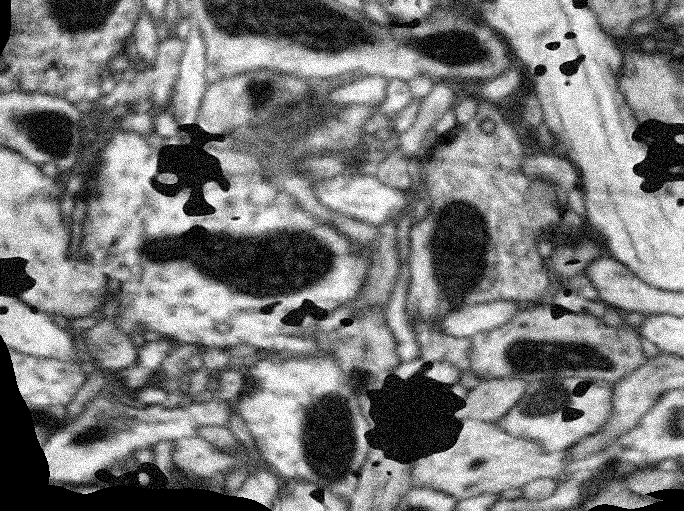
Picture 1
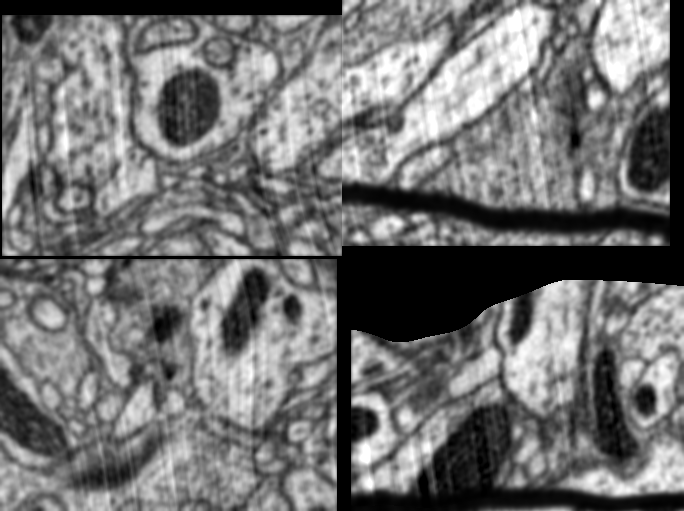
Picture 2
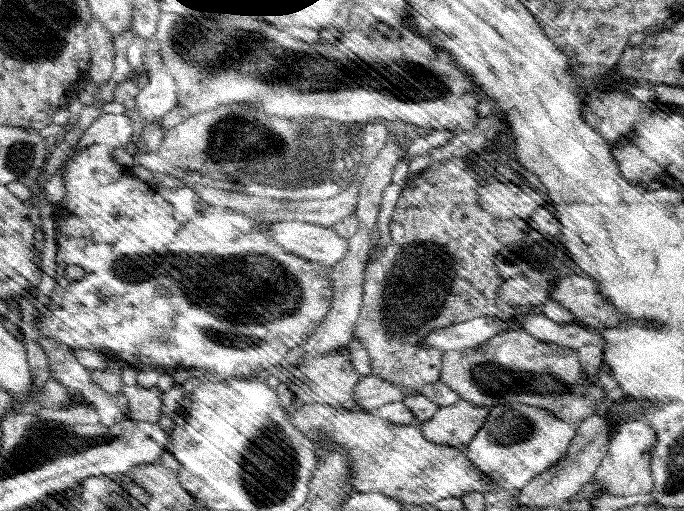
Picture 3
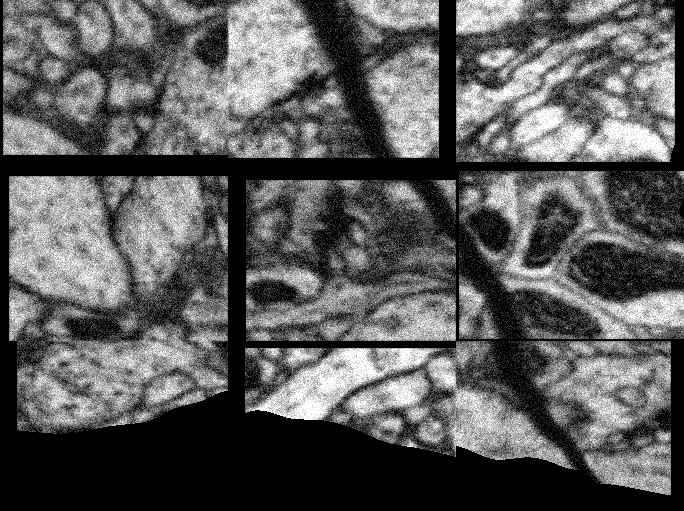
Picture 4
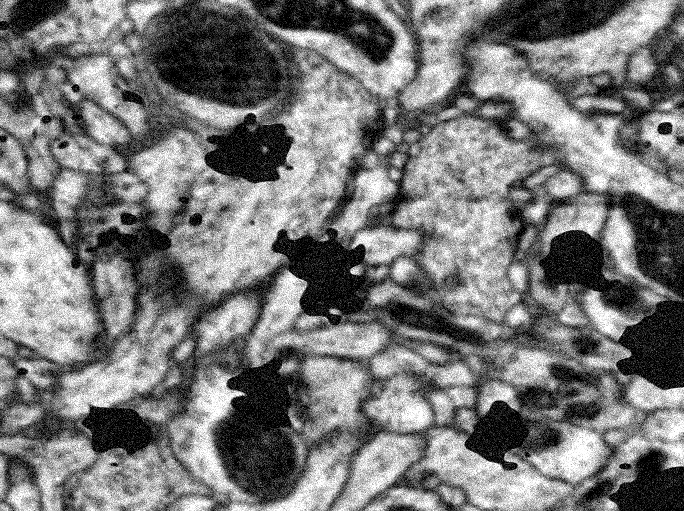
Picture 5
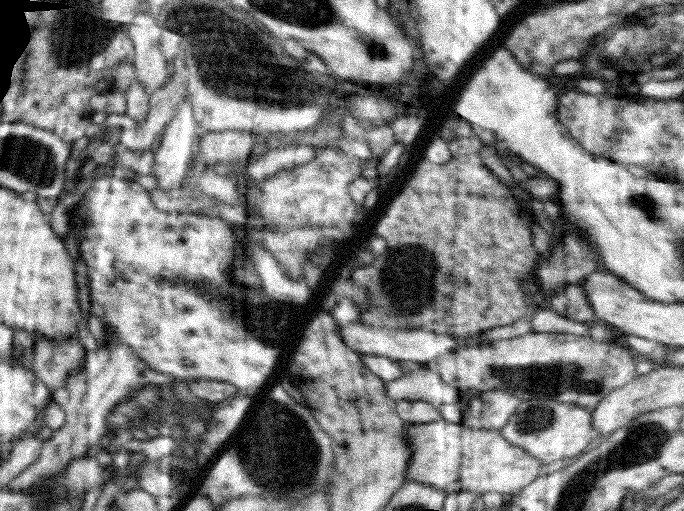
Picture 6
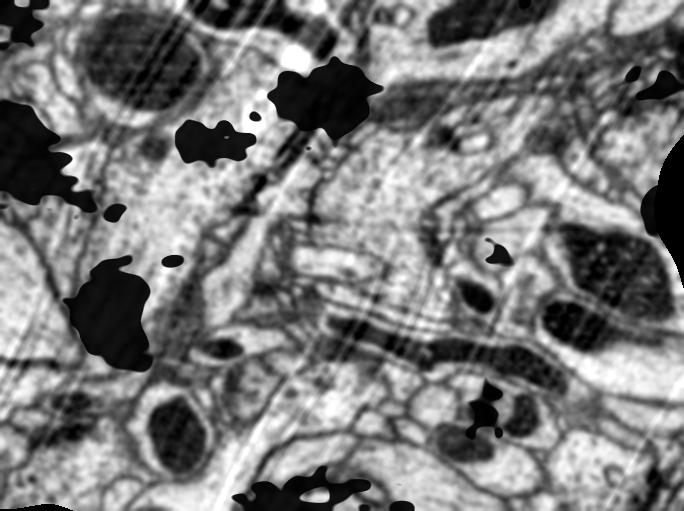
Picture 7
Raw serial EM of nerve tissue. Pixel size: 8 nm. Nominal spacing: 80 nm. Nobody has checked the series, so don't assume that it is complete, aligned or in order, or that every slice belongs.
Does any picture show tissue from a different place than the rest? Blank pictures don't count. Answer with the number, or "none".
2

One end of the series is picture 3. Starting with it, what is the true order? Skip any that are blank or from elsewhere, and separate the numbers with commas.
3, 1, 6, 5, 7, 4

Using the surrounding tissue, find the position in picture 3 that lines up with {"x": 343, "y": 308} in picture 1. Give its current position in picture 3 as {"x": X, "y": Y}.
{"x": 306, "y": 334}

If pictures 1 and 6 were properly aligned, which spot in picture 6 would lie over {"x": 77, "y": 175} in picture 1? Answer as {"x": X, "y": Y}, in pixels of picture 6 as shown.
{"x": 66, "y": 204}

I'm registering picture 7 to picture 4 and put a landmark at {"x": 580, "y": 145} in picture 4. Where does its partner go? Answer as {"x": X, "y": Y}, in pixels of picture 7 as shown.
{"x": 557, "y": 219}

